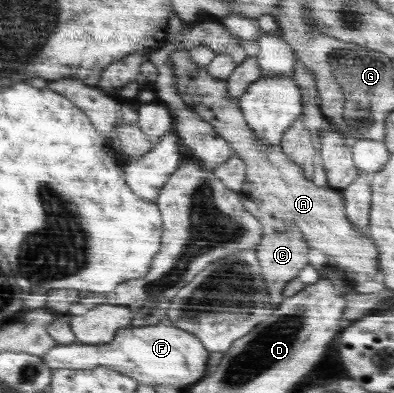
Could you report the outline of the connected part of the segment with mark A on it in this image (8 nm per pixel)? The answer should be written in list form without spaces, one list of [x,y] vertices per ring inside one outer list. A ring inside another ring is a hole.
[[[176,51],[171,55],[170,67],[176,75],[174,83],[186,108],[215,127],[231,144],[231,149],[247,164],[247,181],[238,192],[248,213],[252,213],[263,224],[264,234],[298,227],[312,254],[322,252],[326,255],[326,265],[354,274],[368,273],[368,277],[378,275],[376,247],[370,239],[352,231],[341,191],[315,185],[306,177],[299,164],[284,155],[279,145],[262,145],[262,141],[258,141],[254,137],[254,131],[248,127],[247,120],[240,112],[239,103],[230,101],[226,80],[208,75],[207,66],[198,67],[196,63],[192,63],[186,51]]]

